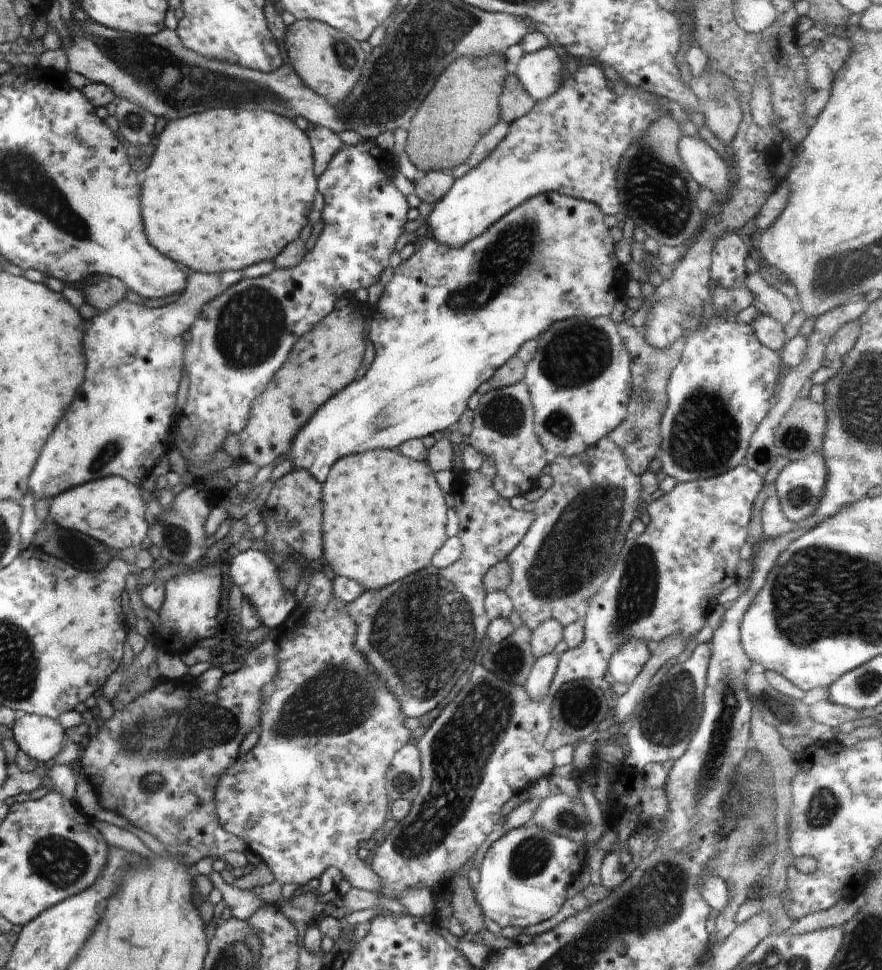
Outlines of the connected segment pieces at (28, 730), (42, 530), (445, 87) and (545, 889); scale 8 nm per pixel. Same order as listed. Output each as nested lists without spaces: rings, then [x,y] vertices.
[[[25,713],[11,727],[19,752],[42,763],[60,752],[65,738],[60,724],[45,716]]]
[[[53,520],[39,522],[38,525],[32,548],[40,547],[66,564],[86,572],[100,572],[108,566],[111,557],[103,542],[81,532],[66,530]]]
[[[492,53],[486,57],[457,57],[451,64],[448,64],[442,76],[438,76],[435,84],[432,86],[427,98],[417,109],[411,126],[408,131],[408,142],[405,151],[419,173],[450,170],[458,167],[471,156],[477,141],[486,135],[497,123],[500,122],[499,107],[497,100],[503,92],[505,79],[510,66],[504,55]]]
[[[536,826],[513,829],[486,852],[480,867],[480,880],[474,888],[476,903],[485,918],[500,927],[522,928],[545,922],[555,916],[567,900],[567,889],[583,868],[584,843],[544,831]]]

